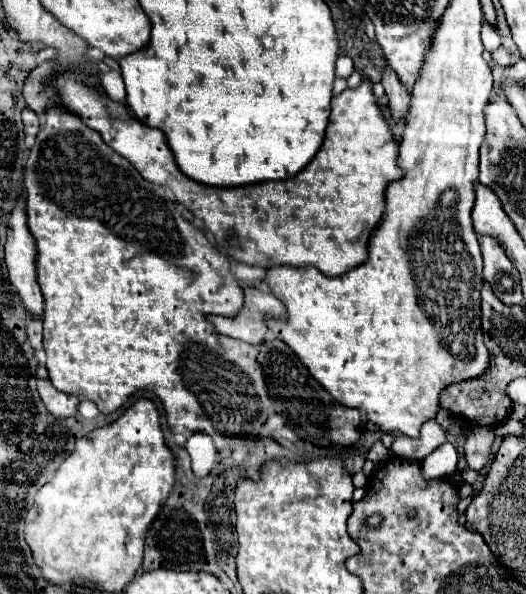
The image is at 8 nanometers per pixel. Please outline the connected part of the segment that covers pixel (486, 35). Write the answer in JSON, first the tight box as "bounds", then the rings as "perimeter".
{"bounds":[482,20,500,52],"perimeter":[[[488,20],[482,22],[482,42],[484,42],[484,48],[488,52],[492,52],[492,50],[496,50],[500,46],[500,36],[498,36],[496,28]]]}

